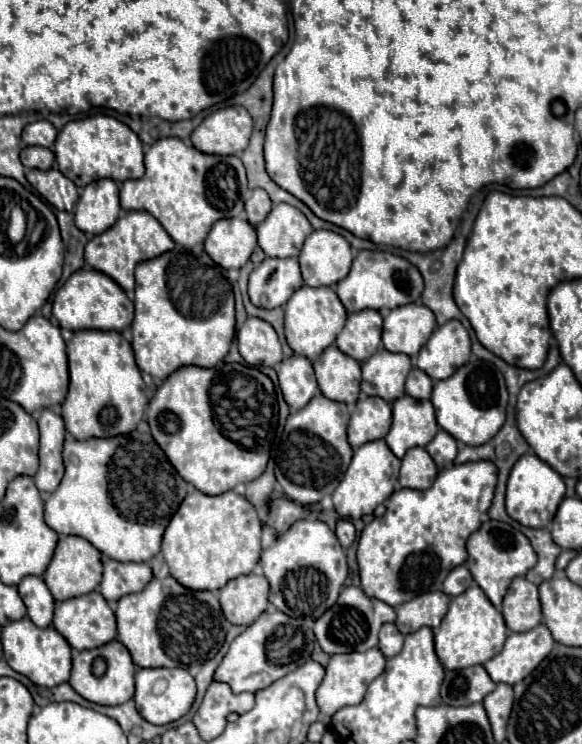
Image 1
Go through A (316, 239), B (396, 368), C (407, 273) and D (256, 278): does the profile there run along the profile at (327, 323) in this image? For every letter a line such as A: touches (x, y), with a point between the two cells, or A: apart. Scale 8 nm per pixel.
A: touches (317, 287)
B: apart
C: touches (340, 301)
D: touches (291, 296)

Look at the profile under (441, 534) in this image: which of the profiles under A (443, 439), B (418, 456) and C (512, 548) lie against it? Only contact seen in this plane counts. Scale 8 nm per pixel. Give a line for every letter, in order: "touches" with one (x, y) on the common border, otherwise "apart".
A: touches (446, 465)
B: touches (421, 489)
C: touches (467, 540)

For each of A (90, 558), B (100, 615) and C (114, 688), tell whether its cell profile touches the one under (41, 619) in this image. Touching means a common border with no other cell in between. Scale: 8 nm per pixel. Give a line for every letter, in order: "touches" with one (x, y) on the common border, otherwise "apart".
A: touches (48, 589)
B: touches (53, 612)
C: apart

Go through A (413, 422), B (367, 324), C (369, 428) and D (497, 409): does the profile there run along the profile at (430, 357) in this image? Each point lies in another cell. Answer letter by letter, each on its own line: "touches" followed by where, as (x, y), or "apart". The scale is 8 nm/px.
A: apart
B: apart
C: apart
D: touches (453, 372)

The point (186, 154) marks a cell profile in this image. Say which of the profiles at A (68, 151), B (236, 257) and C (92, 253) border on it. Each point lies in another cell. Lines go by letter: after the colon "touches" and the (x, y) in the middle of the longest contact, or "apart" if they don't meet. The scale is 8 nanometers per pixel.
A: touches (144, 170)
B: touches (216, 221)
C: touches (157, 221)

